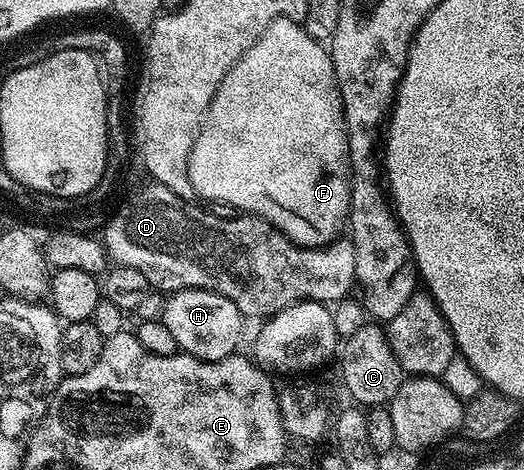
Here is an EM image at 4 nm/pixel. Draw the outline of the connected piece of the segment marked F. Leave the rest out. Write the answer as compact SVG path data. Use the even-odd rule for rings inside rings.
M285 17L274 19L268 25L268 29L264 29L264 33L256 41L256 45L252 45L252 49L248 49L240 57L240 61L236 61L236 65L232 65L232 69L224 77L224 81L220 81L210 102L210 107L206 110L206 121L202 125L202 132L198 134L190 150L188 177L192 181L192 189L199 200L211 199L214 203L235 207L233 209L235 212L265 219L277 231L286 235L297 247L321 249L330 246L343 234L350 213L350 150L346 140L346 118L342 112L342 98L336 81L334 63L330 59L330 52L319 40L313 39L306 32L306 28L301 22Z

